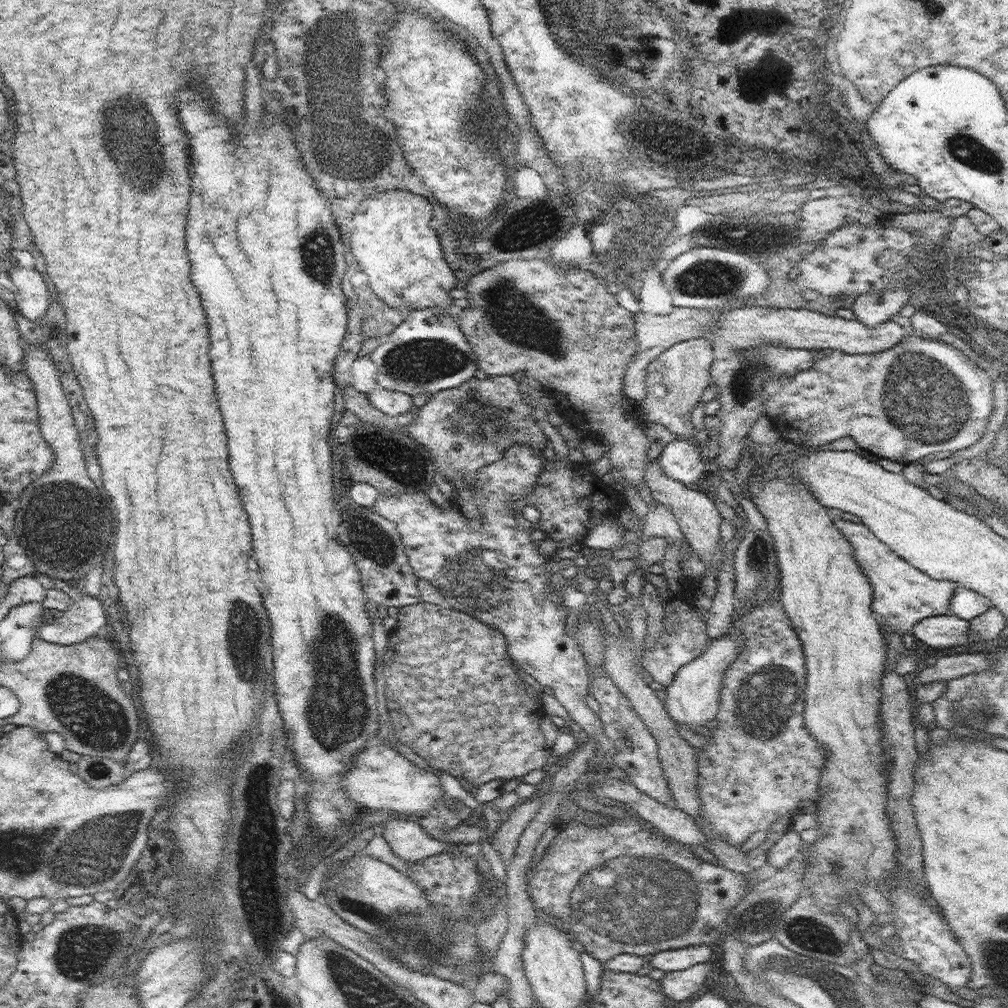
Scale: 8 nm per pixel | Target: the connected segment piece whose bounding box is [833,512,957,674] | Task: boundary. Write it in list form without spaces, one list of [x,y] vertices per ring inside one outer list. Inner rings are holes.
[[[834,512],[834,525],[836,529],[847,538],[847,541],[852,546],[854,550],[854,557],[856,558],[856,563],[860,565],[860,569],[864,573],[864,576],[868,578],[872,585],[873,590],[873,601],[871,604],[871,609],[879,616],[882,616],[886,627],[892,629],[892,634],[887,638],[887,644],[889,649],[887,652],[887,661],[885,664],[885,674],[894,671],[894,652],[902,652],[902,650],[894,650],[894,648],[904,648],[904,643],[902,644],[902,638],[894,638],[894,633],[896,634],[910,634],[912,627],[922,621],[923,619],[929,618],[930,616],[940,616],[946,615],[949,612],[950,601],[953,597],[955,588],[957,585],[952,580],[936,580],[930,578],[927,574],[924,574],[918,568],[911,566],[908,562],[905,562],[900,556],[895,555],[894,550],[890,549],[886,544],[876,537],[870,530],[862,524],[854,524],[854,522],[849,522],[848,520],[842,520],[836,512]]]

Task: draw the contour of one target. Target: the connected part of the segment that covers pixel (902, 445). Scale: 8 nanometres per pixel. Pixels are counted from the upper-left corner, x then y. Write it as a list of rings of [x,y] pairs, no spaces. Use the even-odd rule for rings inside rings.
[[[906,333],[892,348],[870,354],[848,354],[841,350],[822,349],[812,366],[792,378],[768,379],[761,390],[765,412],[779,436],[794,444],[812,449],[849,436],[860,448],[908,464],[942,450],[955,452],[976,444],[990,420],[994,397],[994,377],[944,340],[932,340]]]

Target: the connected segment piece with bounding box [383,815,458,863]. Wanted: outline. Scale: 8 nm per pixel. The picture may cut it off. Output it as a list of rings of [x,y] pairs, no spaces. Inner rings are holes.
[[[398,815],[384,819],[383,835],[393,852],[400,856],[398,858],[407,863],[458,847],[456,843],[451,844],[430,836],[420,823],[406,820]]]

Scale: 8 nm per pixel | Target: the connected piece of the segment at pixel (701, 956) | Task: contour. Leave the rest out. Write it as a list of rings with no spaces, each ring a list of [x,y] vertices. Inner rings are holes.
[[[692,945],[681,949],[670,949],[657,952],[652,957],[650,964],[665,973],[671,971],[684,971],[694,964],[701,964],[710,961],[712,951],[709,945]]]

